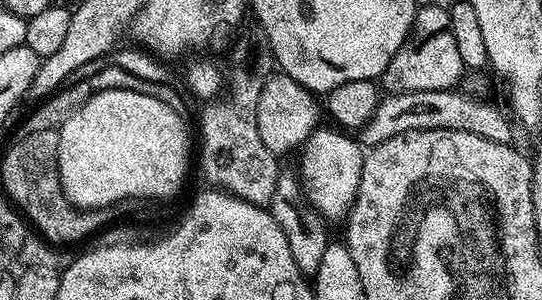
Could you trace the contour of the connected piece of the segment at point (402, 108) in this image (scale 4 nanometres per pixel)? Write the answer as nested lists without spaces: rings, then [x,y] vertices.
[[[462,89],[438,90],[437,92],[407,92],[405,94],[387,94],[380,97],[372,118],[362,129],[361,142],[370,148],[401,132],[414,130],[448,130],[449,132],[470,132],[472,136],[481,136],[484,140],[493,140],[493,144],[512,145],[511,126],[513,122],[506,113],[502,114],[491,102],[483,98],[474,98],[471,94],[462,94]]]

